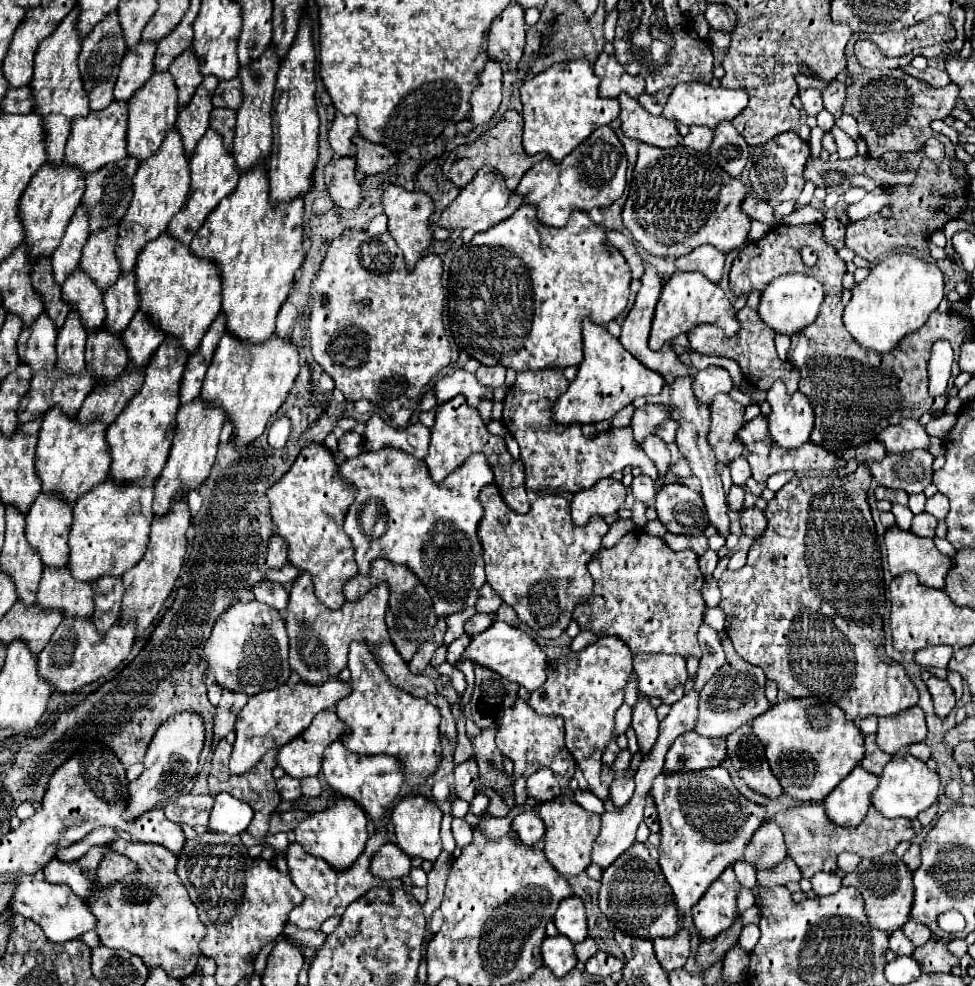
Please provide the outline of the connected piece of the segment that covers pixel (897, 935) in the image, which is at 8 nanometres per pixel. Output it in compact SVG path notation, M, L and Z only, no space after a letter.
M896 930L896 932L890 936L890 950L894 950L898 956L912 956L914 944L912 944L900 930Z

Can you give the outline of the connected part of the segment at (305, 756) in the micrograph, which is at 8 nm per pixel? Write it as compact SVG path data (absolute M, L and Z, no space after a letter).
M334 710L320 712L316 720L312 720L312 728L304 730L292 744L286 744L280 748L276 762L278 766L284 768L284 772L292 778L308 778L316 776L320 772L320 762L322 762L322 752L324 748L338 740L346 732L346 726Z

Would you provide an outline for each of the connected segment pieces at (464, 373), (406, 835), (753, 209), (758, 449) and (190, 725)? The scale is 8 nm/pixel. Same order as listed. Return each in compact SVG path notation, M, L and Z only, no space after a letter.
M460 368L460 370L454 370L452 374L440 378L434 386L434 392L436 392L436 398L440 404L452 400L456 394L464 394L468 404L472 408L476 408L482 400L492 400L492 388L480 384L476 380L476 374Z
M408 794L404 796L394 808L392 808L392 824L396 832L398 846L402 852L406 852L410 858L420 856L422 860L434 862L438 854L442 852L442 840L440 840L440 822L442 822L442 810L438 804L422 794Z
M746 196L744 198L744 204L742 204L744 212L752 218L752 220L760 220L768 226L774 226L776 224L776 218L774 218L774 212L772 212L772 206L768 202L756 202L752 204L752 196Z
M756 416L754 420L746 422L744 428L740 430L740 440L744 442L744 446L750 450L748 456L748 464L752 468L752 478L758 482L766 482L768 476L778 474L782 470L796 470L796 472L806 472L806 470L832 470L836 464L836 456L828 450L824 450L820 444L812 444L806 442L800 448L794 450L786 450L778 444L774 444L770 430L768 430L768 416Z
M180 712L172 718L168 718L152 738L152 744L148 746L146 760L144 760L144 772L138 780L128 784L130 792L130 804L124 812L124 820L132 820L132 816L140 816L140 812L146 812L148 808L160 806L160 800L166 800L180 792L194 776L198 754L204 744L204 722L194 712Z

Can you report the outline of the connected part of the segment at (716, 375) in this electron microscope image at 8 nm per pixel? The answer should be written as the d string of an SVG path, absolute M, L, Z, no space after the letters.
M708 366L708 368L700 370L700 372L694 376L692 388L694 388L694 396L696 396L702 404L708 404L708 406L710 406L716 394L720 394L720 392L730 392L730 390L732 390L732 380L730 380L728 370L718 368L718 366Z

